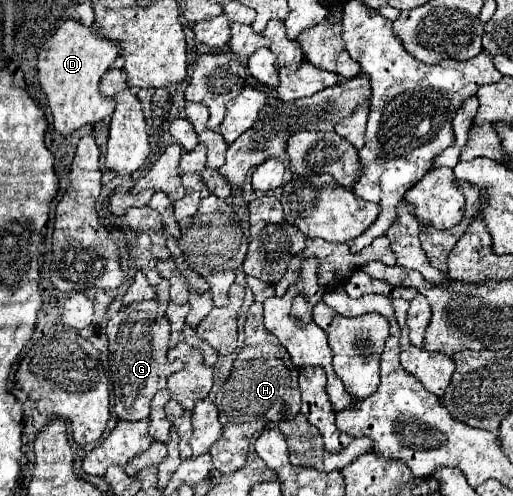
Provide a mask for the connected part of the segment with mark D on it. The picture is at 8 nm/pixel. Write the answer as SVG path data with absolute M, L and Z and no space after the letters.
M67 20L43 44L37 62L39 84L47 94L53 112L53 126L57 132L67 136L85 124L105 120L113 114L115 100L99 92L99 80L117 56L117 42L101 36L95 26L83 26L79 20Z

